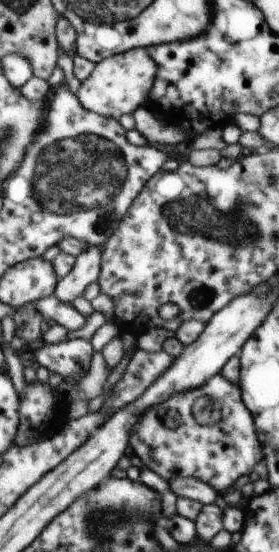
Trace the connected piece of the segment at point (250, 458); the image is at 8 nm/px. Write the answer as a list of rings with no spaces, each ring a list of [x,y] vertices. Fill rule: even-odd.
[[[221,373],[211,376],[203,386],[173,394],[161,404],[149,406],[131,428],[131,448],[149,470],[166,481],[177,477],[213,476],[221,480],[219,490],[233,486],[241,476],[249,476],[257,462],[263,460],[263,449],[257,438],[250,410],[243,404],[240,385],[233,384]],[[209,396],[213,402],[223,402],[225,418],[215,424],[201,424],[193,416],[195,400]]]

